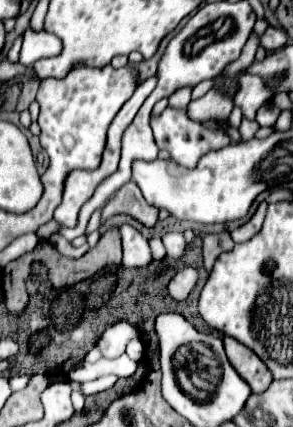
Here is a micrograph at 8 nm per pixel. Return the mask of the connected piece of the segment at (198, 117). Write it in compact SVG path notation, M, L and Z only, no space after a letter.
M213 88L203 98L191 100L191 104L187 106L187 116L195 122L205 122L211 118L221 122L223 118L229 118L231 110L233 110L233 100L221 94L217 88Z

